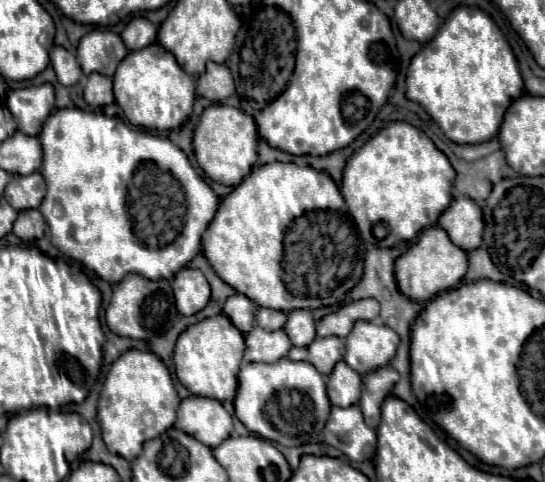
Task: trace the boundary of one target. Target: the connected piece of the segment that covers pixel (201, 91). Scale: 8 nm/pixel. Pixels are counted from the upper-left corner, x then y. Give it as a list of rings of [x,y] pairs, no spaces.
[[[210,61],[206,65],[206,73],[198,77],[196,93],[210,101],[224,101],[226,97],[230,97],[234,93],[234,81],[230,69],[226,65]]]

